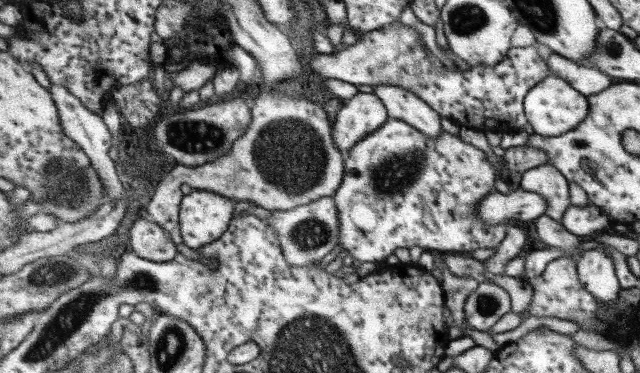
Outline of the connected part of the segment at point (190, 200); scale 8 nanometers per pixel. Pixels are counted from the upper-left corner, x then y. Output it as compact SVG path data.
M193 189L183 198L179 212L183 243L194 251L200 251L216 243L231 227L234 210L236 210L236 200L208 189Z

